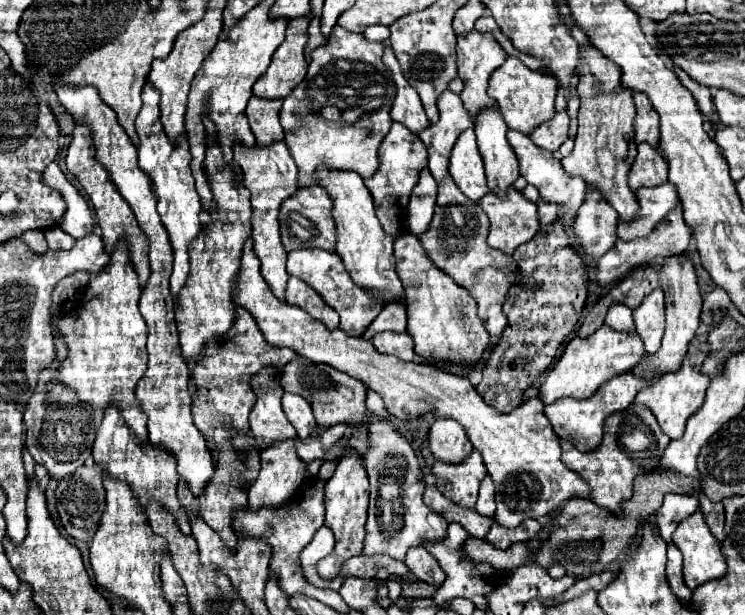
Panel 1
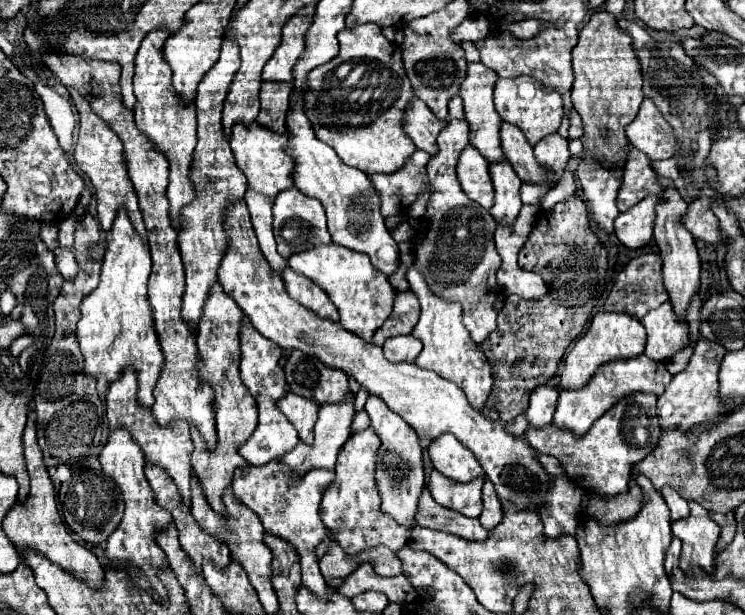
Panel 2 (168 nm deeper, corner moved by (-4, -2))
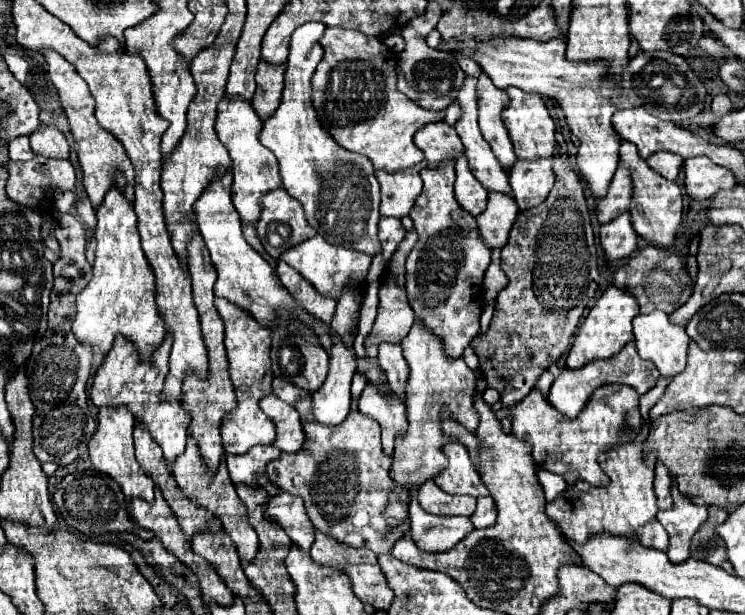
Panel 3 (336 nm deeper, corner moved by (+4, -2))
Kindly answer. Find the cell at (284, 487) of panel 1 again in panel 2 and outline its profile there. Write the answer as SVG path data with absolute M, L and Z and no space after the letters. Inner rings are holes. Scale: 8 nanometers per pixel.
M354 393L346 395L342 403L324 403L318 407L318 421L316 421L316 437L314 437L314 443L312 445L306 445L306 443L298 443L292 451L288 451L282 461L296 473L296 475L304 475L308 473L310 469L328 469L328 471L334 471L334 465L336 465L336 457L338 457L338 451L342 449L342 445L348 441L350 437L350 425L352 425L352 419L354 419Z

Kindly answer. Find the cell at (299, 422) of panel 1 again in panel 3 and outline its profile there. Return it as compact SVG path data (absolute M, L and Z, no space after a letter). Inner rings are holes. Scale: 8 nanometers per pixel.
M276 395L264 397L260 401L260 407L276 425L278 437L274 441L274 447L278 447L284 453L296 453L304 443L304 431L298 411L292 405L278 399Z

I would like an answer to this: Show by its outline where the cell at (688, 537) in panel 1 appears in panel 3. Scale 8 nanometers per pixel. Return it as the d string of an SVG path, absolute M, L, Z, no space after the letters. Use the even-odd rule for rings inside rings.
M672 485L674 509L658 511L658 521L670 535L670 547L666 551L672 563L684 563L690 559L690 543L692 535L700 529L700 525L708 519L706 507L694 505L688 497L684 497L676 485Z

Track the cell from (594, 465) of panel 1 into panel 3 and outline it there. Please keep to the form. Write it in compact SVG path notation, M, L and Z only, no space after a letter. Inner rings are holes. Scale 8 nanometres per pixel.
M604 385L592 395L588 405L576 419L568 419L566 415L550 407L550 403L546 403L546 399L532 389L530 395L518 403L518 407L500 409L496 411L496 417L512 417L512 433L520 441L532 445L532 457L538 467L562 475L568 485L574 485L576 481L586 481L592 487L606 487L610 479L600 469L598 457L610 447L632 443L636 439L644 423L640 417L638 401L638 391L628 385Z

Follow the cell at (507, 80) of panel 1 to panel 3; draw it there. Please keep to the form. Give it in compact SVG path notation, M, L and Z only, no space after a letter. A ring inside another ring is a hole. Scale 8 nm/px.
M508 87L506 93L510 97L510 103L502 111L502 121L510 133L510 139L512 139L518 159L536 159L536 157L552 155L554 147L556 147L556 139L554 139L556 125L554 125L552 117L548 115L548 109L546 109L542 97L536 93L520 91L516 87Z

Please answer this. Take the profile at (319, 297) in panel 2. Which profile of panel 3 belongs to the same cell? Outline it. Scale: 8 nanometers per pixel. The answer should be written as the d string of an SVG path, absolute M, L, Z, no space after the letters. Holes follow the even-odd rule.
M278 261L276 265L276 275L280 277L282 285L290 291L290 295L314 317L322 319L324 323L332 321L332 315L336 311L336 301L320 295L298 271L294 271L290 265L284 261Z

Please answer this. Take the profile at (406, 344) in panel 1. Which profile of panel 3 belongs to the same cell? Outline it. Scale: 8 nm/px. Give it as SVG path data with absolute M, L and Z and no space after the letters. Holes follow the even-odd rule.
M382 343L378 347L378 363L388 377L388 385L404 399L404 385L408 379L408 363L402 355L402 347L396 343Z

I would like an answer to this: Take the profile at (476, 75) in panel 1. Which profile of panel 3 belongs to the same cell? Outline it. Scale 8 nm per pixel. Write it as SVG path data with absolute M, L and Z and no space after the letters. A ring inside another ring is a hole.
M466 77L464 79L464 85L460 87L458 91L458 105L462 109L462 117L460 121L454 125L460 139L462 139L462 145L464 145L464 155L468 157L468 163L470 163L470 169L474 173L474 177L488 189L488 191L500 191L500 193L510 193L510 185L508 185L508 173L500 167L498 159L494 157L490 145L486 143L486 139L482 137L480 129L478 129L478 95L476 95L476 85L478 85L478 79L476 77Z

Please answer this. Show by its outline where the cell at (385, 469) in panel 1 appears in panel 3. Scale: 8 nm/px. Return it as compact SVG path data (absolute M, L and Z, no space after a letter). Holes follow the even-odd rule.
M366 385L358 399L360 413L372 417L382 427L382 447L388 457L394 455L394 441L408 429L406 407L400 401L386 401L376 387Z

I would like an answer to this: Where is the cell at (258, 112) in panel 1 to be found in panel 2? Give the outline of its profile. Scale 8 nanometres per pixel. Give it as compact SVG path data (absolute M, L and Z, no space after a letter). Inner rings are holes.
M262 81L262 91L260 91L262 107L256 121L276 133L286 133L284 121L290 109L290 93L292 93L292 83Z

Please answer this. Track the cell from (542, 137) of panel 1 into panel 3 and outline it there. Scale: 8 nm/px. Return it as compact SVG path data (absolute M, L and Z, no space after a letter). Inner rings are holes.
M552 157L522 161L518 159L516 165L510 169L510 187L520 211L532 209L548 197L554 185L554 171L552 171Z

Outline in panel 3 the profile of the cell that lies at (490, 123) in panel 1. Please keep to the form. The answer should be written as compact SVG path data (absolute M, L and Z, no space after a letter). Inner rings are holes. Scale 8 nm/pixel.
M488 193L488 207L484 213L476 217L478 229L490 249L504 247L508 241L508 231L512 229L512 223L518 215L516 201L506 193Z

